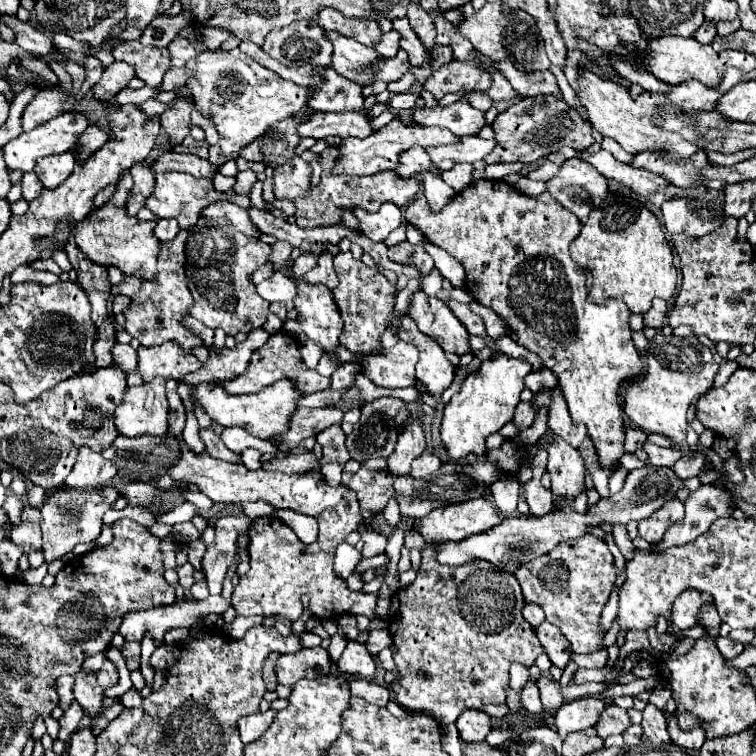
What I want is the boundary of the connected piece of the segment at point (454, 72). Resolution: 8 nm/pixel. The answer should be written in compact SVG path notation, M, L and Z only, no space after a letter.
M449 62L433 72L433 76L423 84L437 100L451 90L487 90L491 86L491 74L473 62Z

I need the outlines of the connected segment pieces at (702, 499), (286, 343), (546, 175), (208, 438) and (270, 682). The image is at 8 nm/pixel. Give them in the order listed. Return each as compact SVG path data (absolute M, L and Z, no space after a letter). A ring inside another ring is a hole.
M713 484L699 486L695 492L689 492L689 498L685 500L685 518L683 522L675 522L675 526L669 526L667 534L663 536L663 542L653 544L651 552L661 552L671 546L687 544L699 534L703 534L711 522L715 522L721 516L729 516L733 510L733 504L723 488L717 488Z
M277 332L273 336L269 336L269 340L259 348L255 350L255 354L251 356L251 362L249 362L249 368L247 368L247 374L241 374L239 378L233 378L233 380L227 380L227 382L215 382L219 386L223 386L223 390L227 390L227 394L255 394L259 390L263 390L265 386L277 382L279 378L289 378L295 382L295 386L303 392L303 394L311 394L311 392L317 392L317 390L325 390L329 388L329 378L317 374L317 370L311 370L305 366L305 362L301 360L301 354L299 354L299 346L295 342L293 336L285 334L285 332Z
M546 160L544 164L538 169L531 171L527 174L527 177L532 180L540 180L547 182L553 178L553 176L559 171L559 167L553 162Z
M199 428L199 436L205 444L205 450L213 456L213 458L219 458L219 460L225 460L225 462L239 462L239 454L233 454L225 444L223 440L211 430L211 428Z
M271 654L267 656L267 662L263 664L263 680L265 680L265 686L267 690L275 690L277 686L277 678L275 678L275 660L277 660L277 654Z

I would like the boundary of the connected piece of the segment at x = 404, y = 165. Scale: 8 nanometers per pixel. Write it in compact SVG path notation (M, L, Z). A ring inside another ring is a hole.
M413 146L411 150L405 150L405 154L399 156L399 166L395 168L395 172L401 178L415 176L415 174L419 174L423 170L429 170L429 172L437 172L439 174L439 170L433 166L433 162L425 154L425 150L419 148L419 146Z

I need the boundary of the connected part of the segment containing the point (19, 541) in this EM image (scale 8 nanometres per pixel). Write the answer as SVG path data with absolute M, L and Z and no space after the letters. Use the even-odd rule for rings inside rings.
M21 522L21 526L11 526L9 540L11 540L15 546L21 546L25 552L41 550L39 524L35 524L35 522Z

